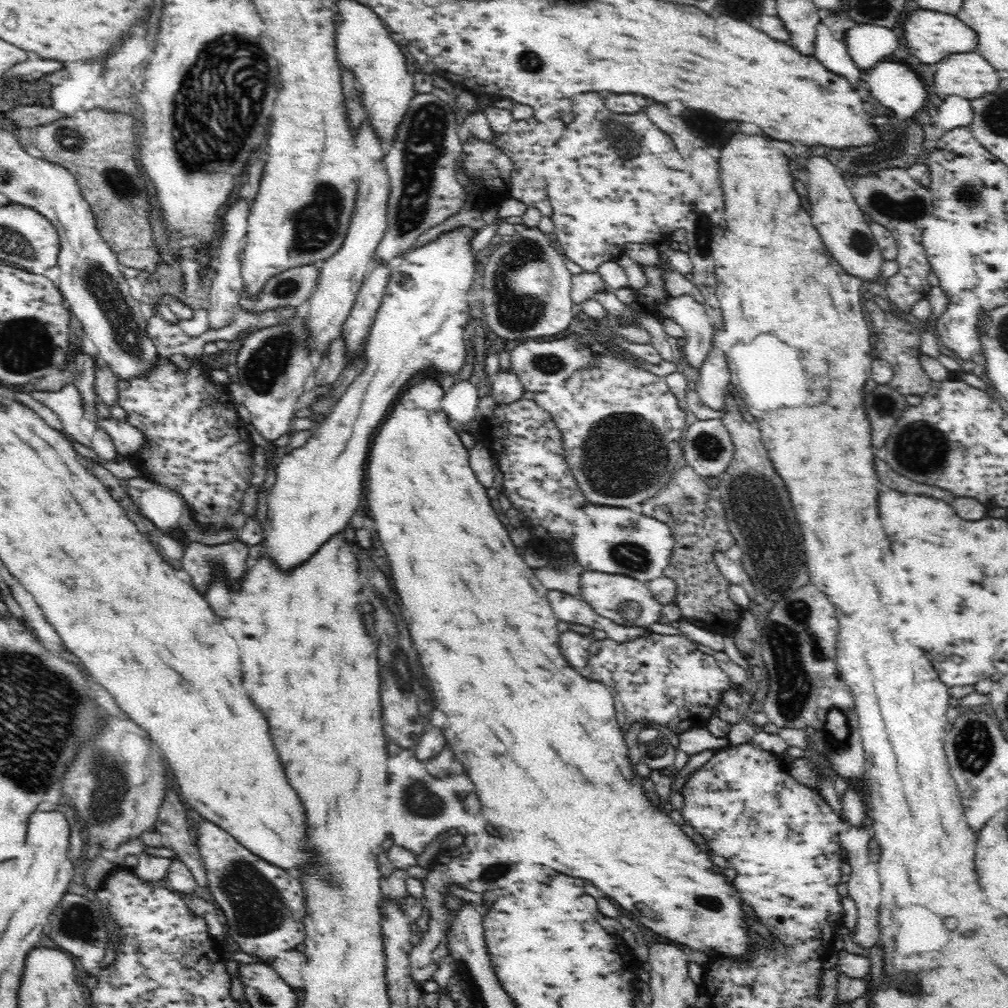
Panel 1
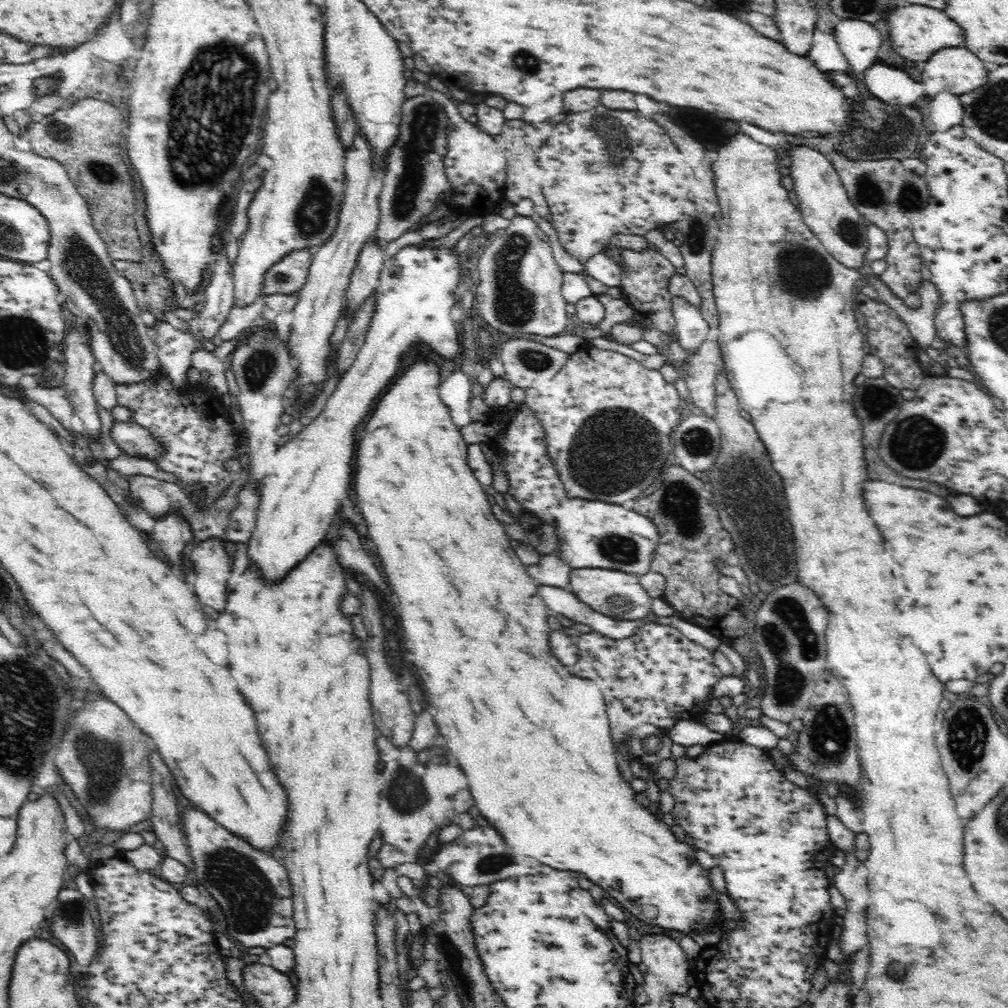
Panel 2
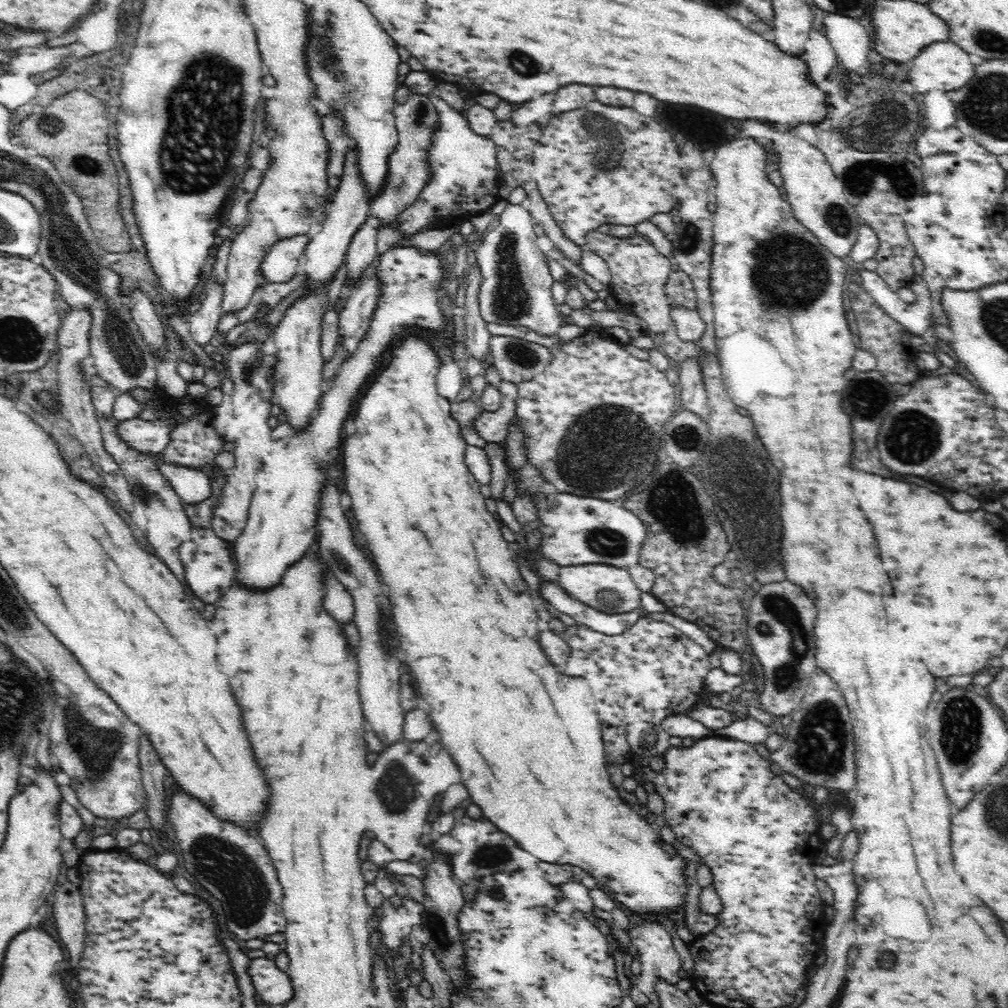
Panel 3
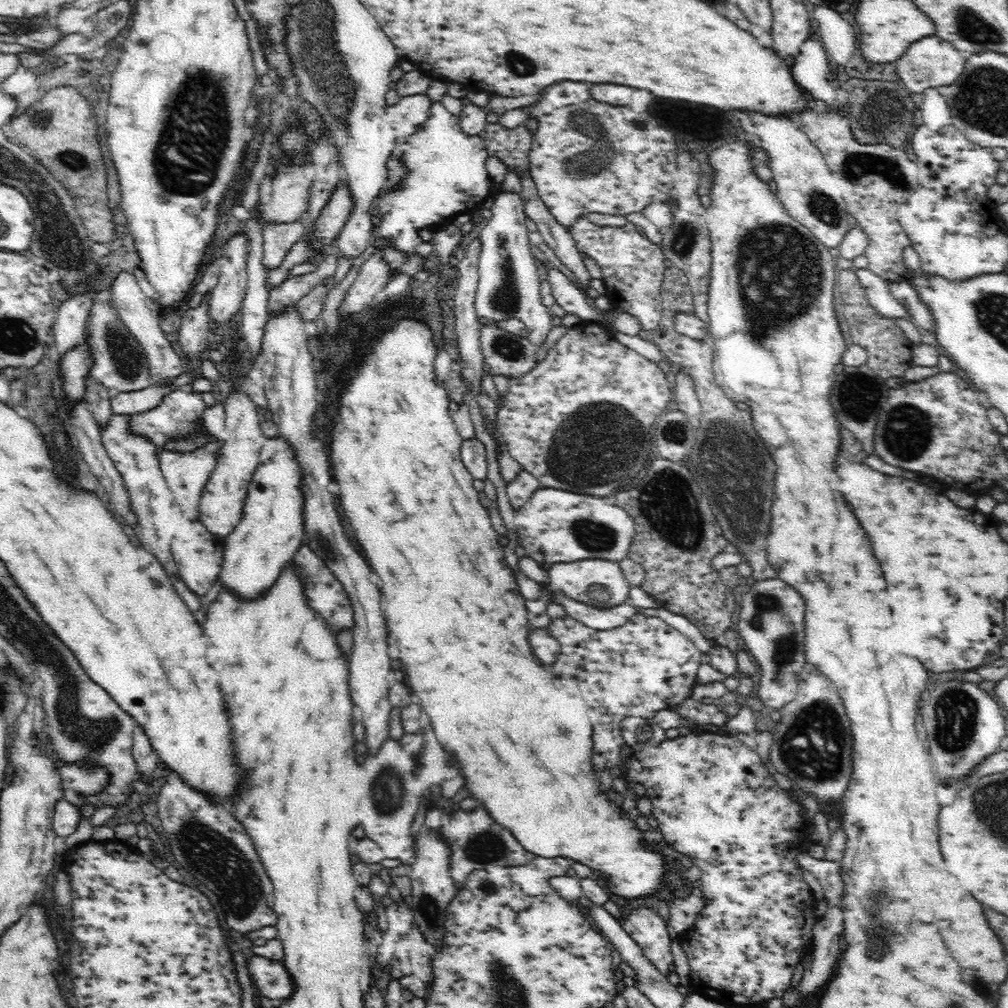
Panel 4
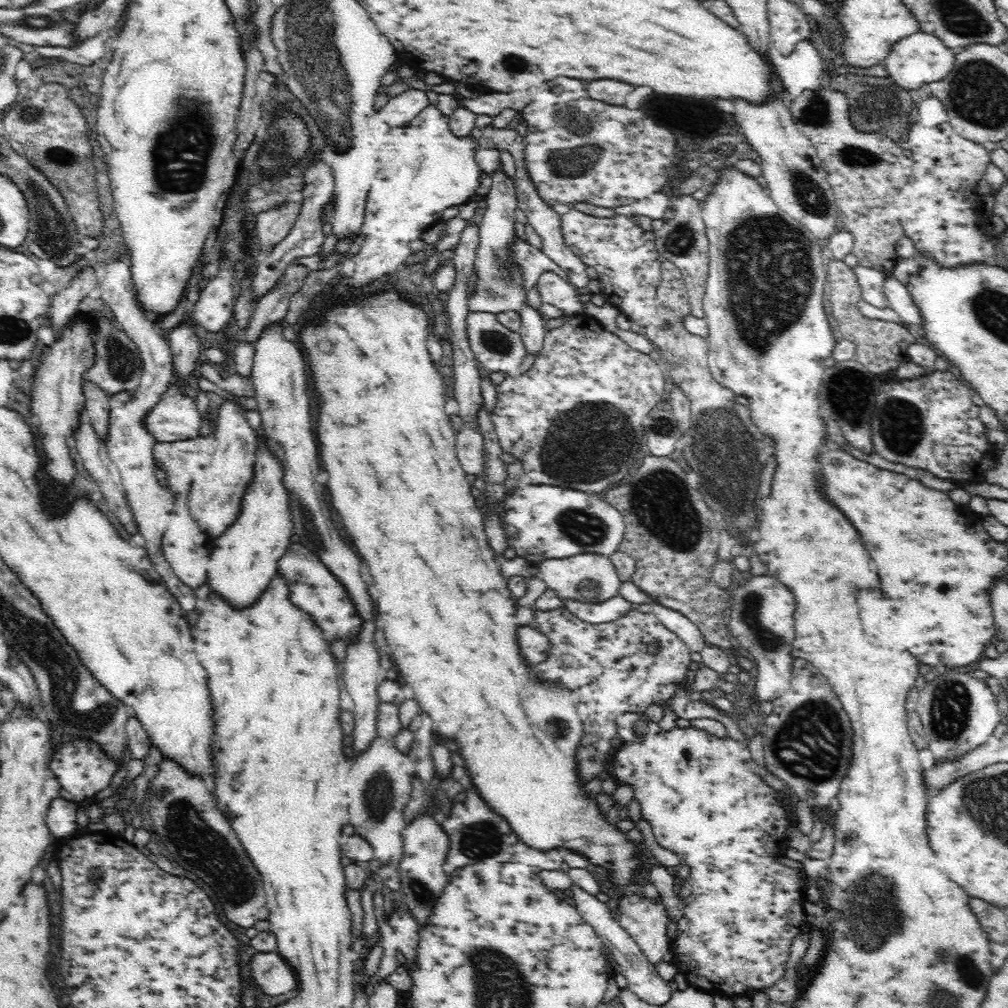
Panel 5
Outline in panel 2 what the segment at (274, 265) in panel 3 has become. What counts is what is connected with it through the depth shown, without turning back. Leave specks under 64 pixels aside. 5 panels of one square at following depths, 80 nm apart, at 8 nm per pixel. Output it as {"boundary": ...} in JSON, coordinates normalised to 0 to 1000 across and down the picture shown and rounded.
{"boundary":[[[304,247],[284,253],[278,262],[262,273],[260,293],[292,293],[295,296],[301,288],[307,268],[310,266],[310,252]]]}

